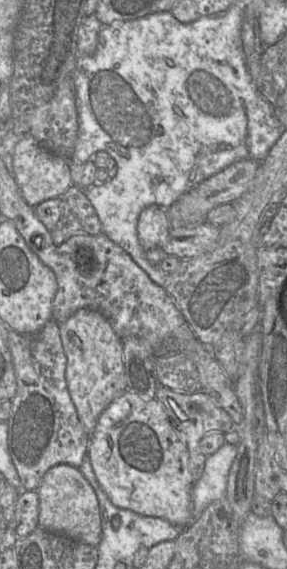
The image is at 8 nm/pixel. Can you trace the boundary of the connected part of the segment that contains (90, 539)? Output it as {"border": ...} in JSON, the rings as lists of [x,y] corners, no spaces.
{"border":[[[68,464],[50,468],[36,491],[39,495],[39,527],[75,541],[99,545],[102,540],[102,520],[98,498],[79,468]]]}

